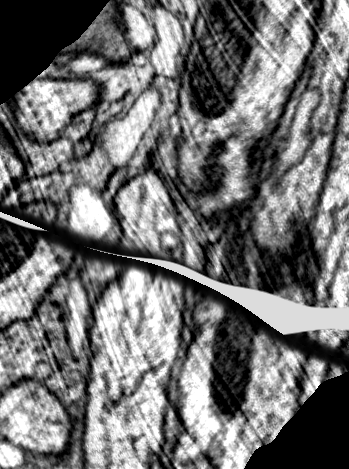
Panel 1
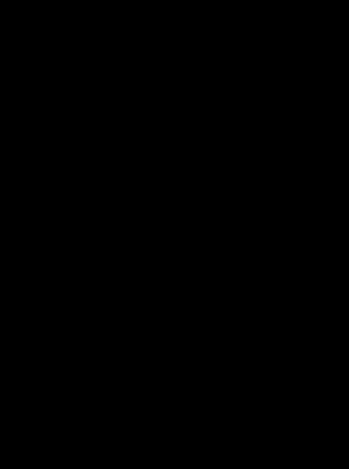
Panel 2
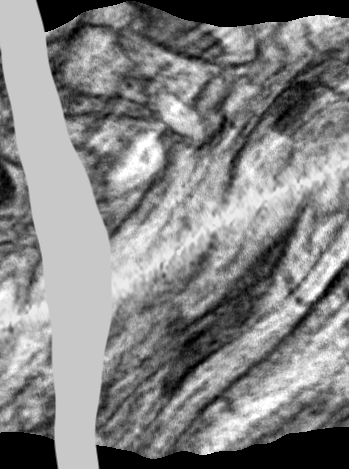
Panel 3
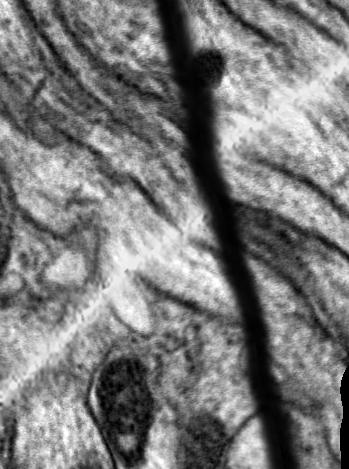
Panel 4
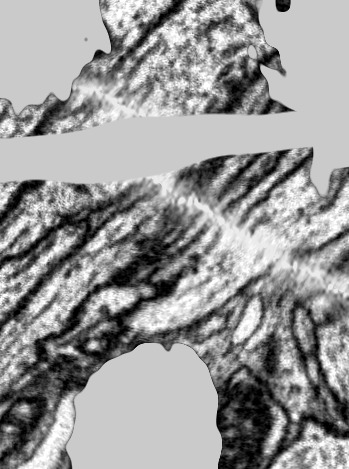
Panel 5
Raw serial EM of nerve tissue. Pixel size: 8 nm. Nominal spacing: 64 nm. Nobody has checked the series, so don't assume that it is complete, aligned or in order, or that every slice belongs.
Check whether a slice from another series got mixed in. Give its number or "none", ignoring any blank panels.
none

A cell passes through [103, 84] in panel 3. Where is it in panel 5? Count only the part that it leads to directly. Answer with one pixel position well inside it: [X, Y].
[346, 356]

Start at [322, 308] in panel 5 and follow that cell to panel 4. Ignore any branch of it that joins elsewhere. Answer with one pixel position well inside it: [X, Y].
[49, 310]

